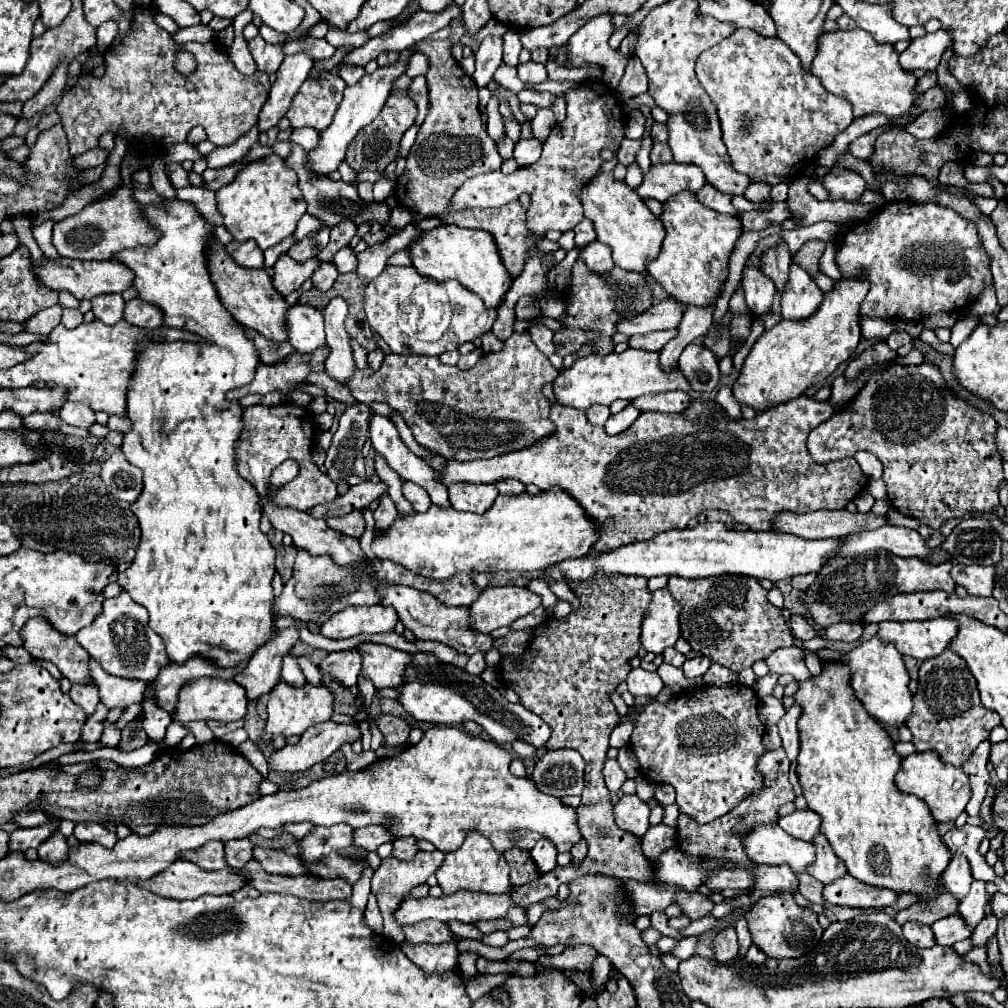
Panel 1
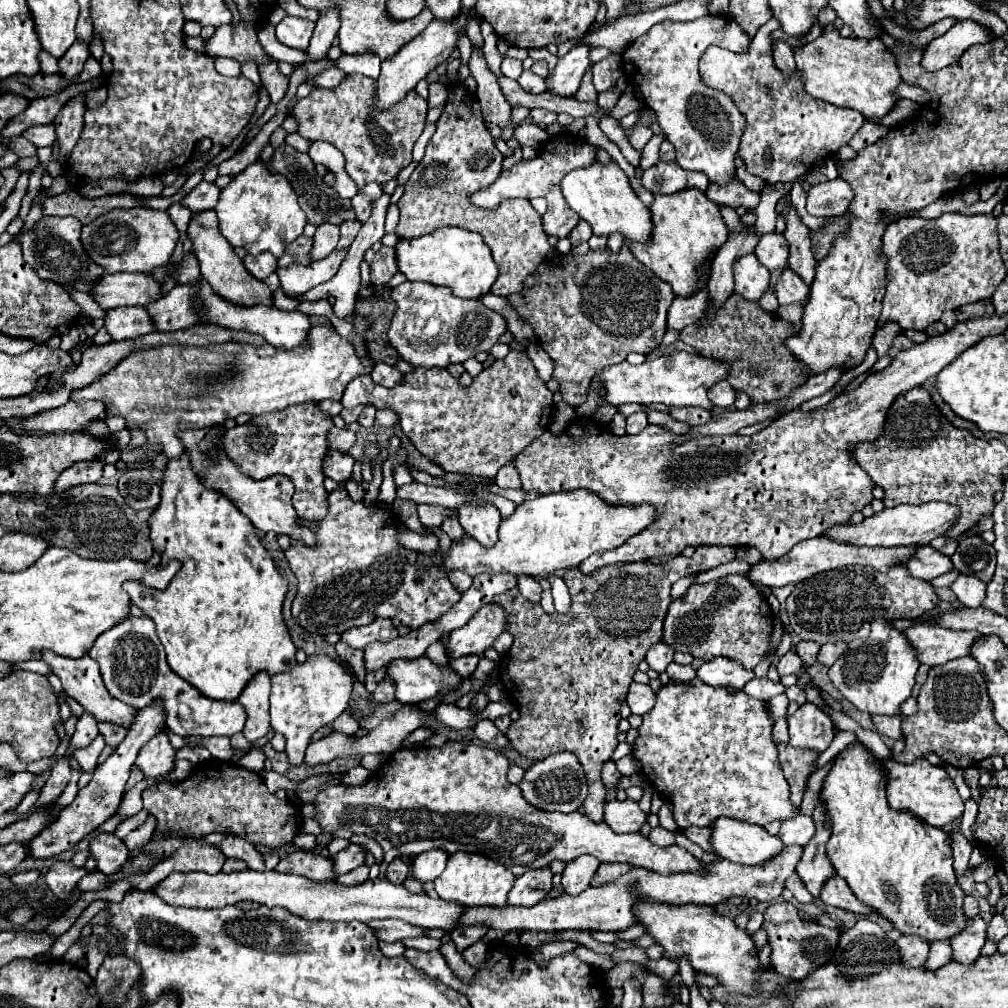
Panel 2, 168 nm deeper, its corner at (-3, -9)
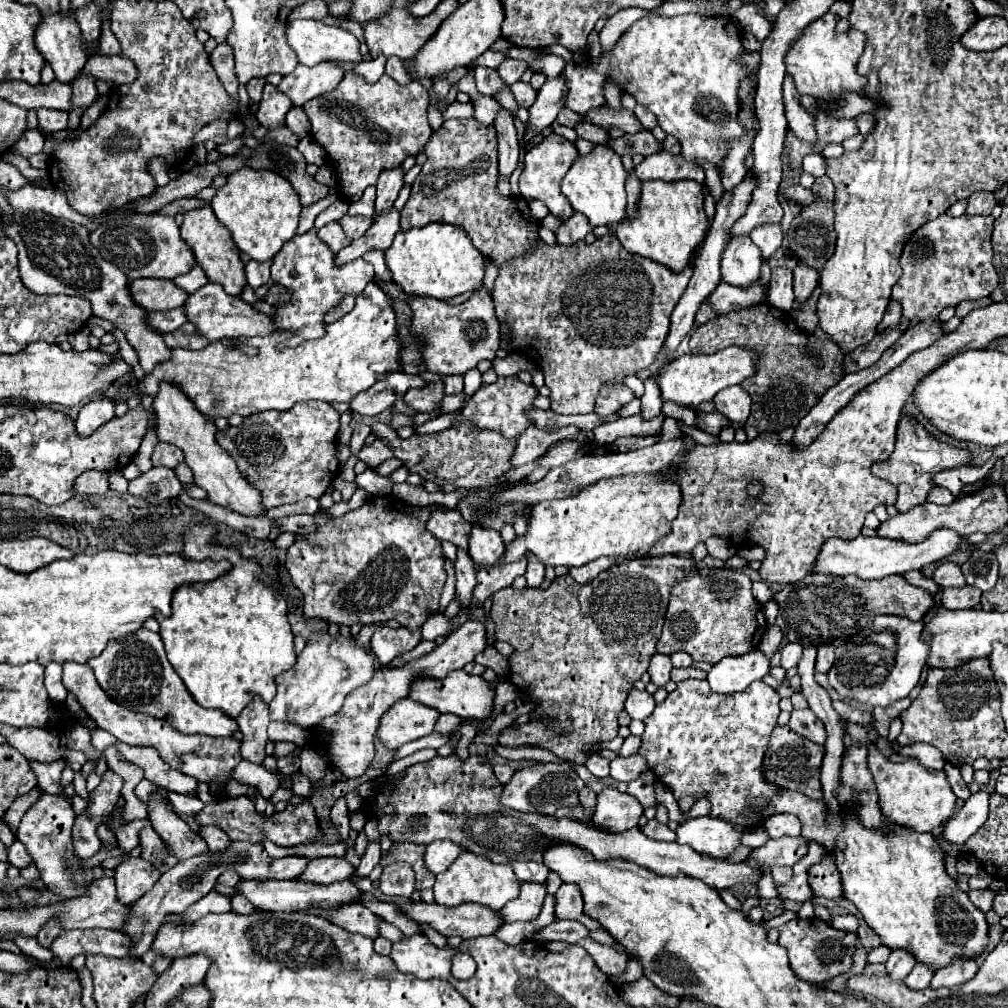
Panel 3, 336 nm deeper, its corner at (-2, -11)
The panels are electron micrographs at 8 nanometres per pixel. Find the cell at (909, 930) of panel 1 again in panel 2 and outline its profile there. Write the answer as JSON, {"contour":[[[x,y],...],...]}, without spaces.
{"contour":[[[901,936],[897,940],[897,946],[899,946],[899,958],[903,960],[903,964],[911,968],[925,964],[929,954],[929,944],[919,936]]]}

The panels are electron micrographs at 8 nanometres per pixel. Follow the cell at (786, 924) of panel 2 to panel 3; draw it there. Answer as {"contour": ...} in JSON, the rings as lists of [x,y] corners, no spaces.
{"contour":[[[794,918],[780,928],[778,944],[788,950],[790,968],[794,970],[794,974],[800,980],[810,982],[810,984],[822,984],[834,976],[850,970],[852,954],[856,950],[854,940],[856,940],[854,932],[836,930],[834,926],[830,926],[828,922],[822,922],[818,918],[812,918],[812,920]]]}

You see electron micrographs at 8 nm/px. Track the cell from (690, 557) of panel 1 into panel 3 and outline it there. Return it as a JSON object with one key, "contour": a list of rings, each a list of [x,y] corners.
{"contour":[[[936,530],[934,534],[930,534],[930,538],[926,538],[920,544],[908,544],[908,542],[894,542],[894,540],[886,540],[886,538],[878,538],[878,536],[856,536],[852,540],[844,540],[844,538],[828,538],[820,552],[818,558],[812,566],[814,574],[830,574],[830,576],[848,576],[848,574],[856,574],[860,578],[868,578],[868,580],[878,580],[878,578],[886,578],[890,574],[904,574],[910,570],[922,570],[924,566],[944,560],[948,558],[956,546],[960,544],[960,536],[954,534],[952,530]]]}

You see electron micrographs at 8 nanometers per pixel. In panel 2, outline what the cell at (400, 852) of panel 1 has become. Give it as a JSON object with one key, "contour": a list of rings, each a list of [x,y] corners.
{"contour":[[[395,858],[387,868],[387,880],[391,880],[393,884],[403,884],[407,874],[409,874],[409,866],[401,858]]]}

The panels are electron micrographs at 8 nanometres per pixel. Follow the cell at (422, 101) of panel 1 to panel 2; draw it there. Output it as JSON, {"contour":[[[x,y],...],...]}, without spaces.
{"contour":[[[431,84],[429,86],[429,106],[443,106],[447,102],[447,86],[445,84]]]}

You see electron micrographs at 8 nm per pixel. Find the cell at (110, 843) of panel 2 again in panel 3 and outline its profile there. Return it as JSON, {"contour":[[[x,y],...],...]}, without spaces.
{"contour":[[[126,858],[114,868],[114,880],[116,880],[116,892],[118,902],[132,904],[138,900],[146,890],[154,886],[160,872],[146,862],[144,858]]]}

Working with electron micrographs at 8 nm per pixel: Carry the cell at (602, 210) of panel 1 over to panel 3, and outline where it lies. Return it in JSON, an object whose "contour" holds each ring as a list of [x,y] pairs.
{"contour":[[[598,144],[588,156],[580,156],[578,162],[568,170],[568,174],[562,180],[562,194],[570,200],[572,208],[580,214],[584,214],[592,228],[596,226],[616,226],[626,218],[626,170],[622,166],[620,156],[604,146]]]}

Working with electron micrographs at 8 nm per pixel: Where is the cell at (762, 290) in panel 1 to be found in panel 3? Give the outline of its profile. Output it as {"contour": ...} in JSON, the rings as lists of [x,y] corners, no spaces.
{"contour":[[[734,238],[722,254],[722,280],[738,288],[748,288],[760,278],[762,262],[762,254],[750,238]]]}

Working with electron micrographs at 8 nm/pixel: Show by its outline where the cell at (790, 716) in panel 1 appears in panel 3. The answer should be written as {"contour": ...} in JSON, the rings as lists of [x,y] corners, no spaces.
{"contour":[[[808,708],[806,710],[792,710],[790,728],[796,734],[800,734],[800,736],[816,742],[816,744],[824,744],[826,742],[826,730],[824,730],[822,722],[818,718],[814,718],[812,710],[808,710]]]}

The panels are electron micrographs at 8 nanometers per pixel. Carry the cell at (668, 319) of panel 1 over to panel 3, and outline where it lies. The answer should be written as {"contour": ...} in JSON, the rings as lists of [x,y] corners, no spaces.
{"contour":[[[760,280],[754,286],[750,286],[750,290],[738,290],[738,286],[720,282],[716,290],[706,298],[706,304],[716,314],[728,314],[732,310],[740,310],[744,306],[754,306],[762,302],[766,302],[766,296],[764,296],[764,286]]]}

